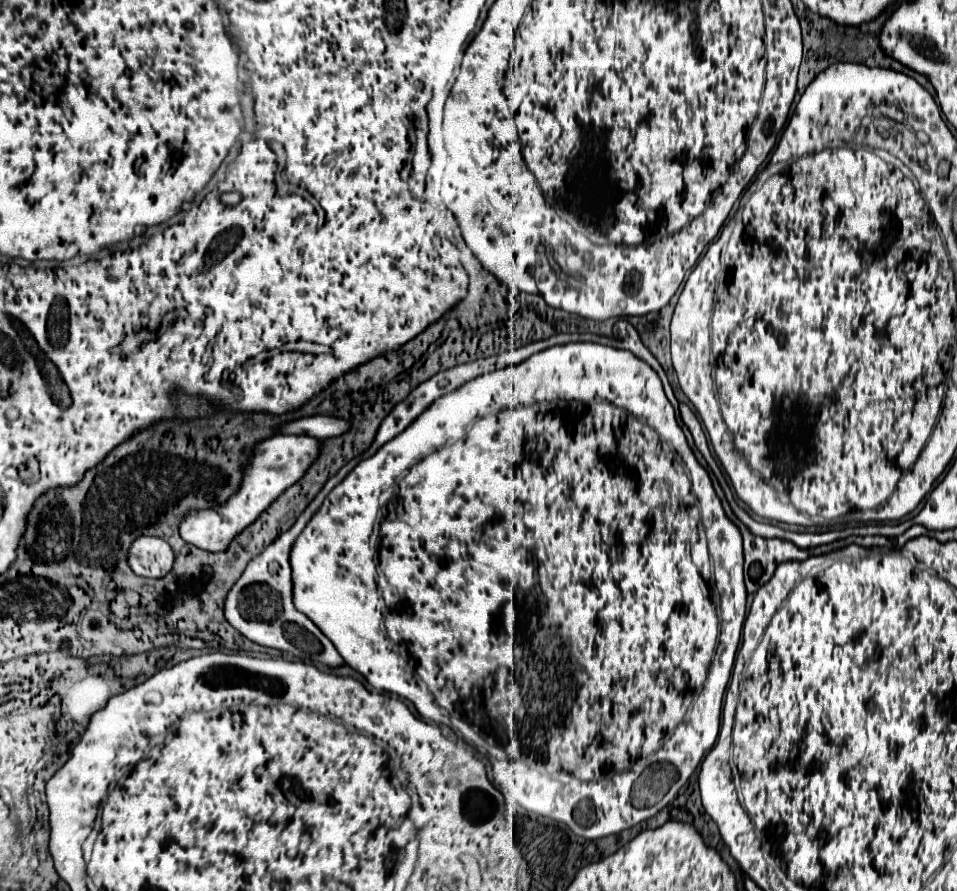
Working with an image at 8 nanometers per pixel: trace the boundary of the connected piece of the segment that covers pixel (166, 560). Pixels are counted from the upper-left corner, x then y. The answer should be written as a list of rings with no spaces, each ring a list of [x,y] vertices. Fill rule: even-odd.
[[[140,536],[128,554],[130,568],[144,578],[164,578],[174,566],[174,550],[162,538]]]

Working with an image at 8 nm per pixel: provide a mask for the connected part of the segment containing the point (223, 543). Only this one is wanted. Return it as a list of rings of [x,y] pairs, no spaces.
[[[278,434],[270,440],[264,440],[254,446],[254,456],[250,460],[248,472],[244,474],[244,484],[240,486],[240,492],[224,504],[224,508],[218,510],[208,510],[208,512],[192,512],[188,520],[180,524],[180,536],[206,552],[226,552],[230,542],[282,494],[290,486],[294,486],[306,472],[308,468],[316,462],[320,456],[320,440],[312,436],[288,436],[288,434]]]

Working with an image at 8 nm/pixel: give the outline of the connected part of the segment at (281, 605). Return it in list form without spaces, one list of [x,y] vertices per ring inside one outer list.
[[[312,502],[312,506],[308,506],[302,512],[302,516],[296,520],[296,524],[288,532],[280,534],[266,548],[266,552],[262,552],[260,556],[256,556],[256,560],[252,560],[252,564],[248,564],[248,568],[244,570],[240,580],[228,592],[226,616],[228,616],[228,622],[240,634],[244,634],[248,640],[252,640],[260,646],[290,652],[296,658],[300,658],[304,662],[312,662],[316,666],[324,664],[328,668],[336,668],[334,644],[316,628],[316,624],[312,624],[312,620],[308,620],[308,616],[298,612],[292,602],[290,550],[292,550],[296,538],[300,536],[300,532],[304,530],[304,526],[310,522],[316,508],[318,508],[318,504]]]

